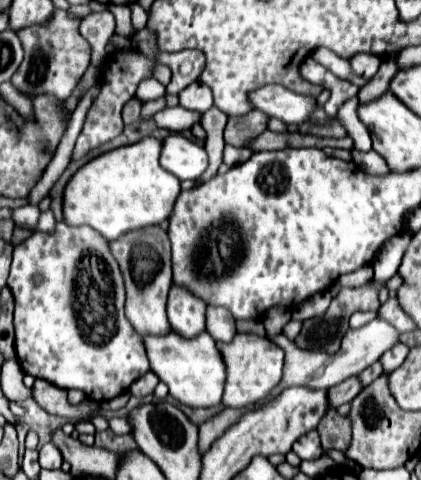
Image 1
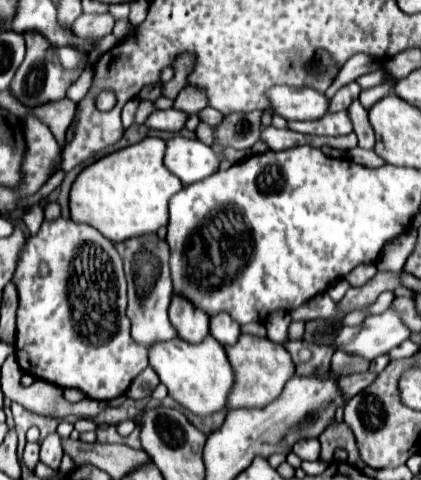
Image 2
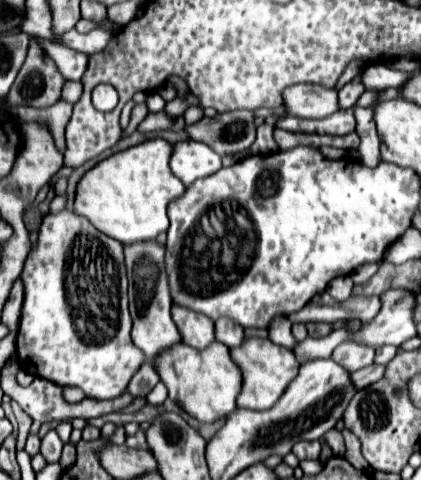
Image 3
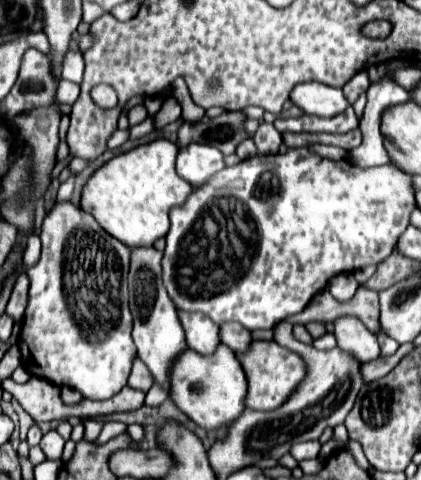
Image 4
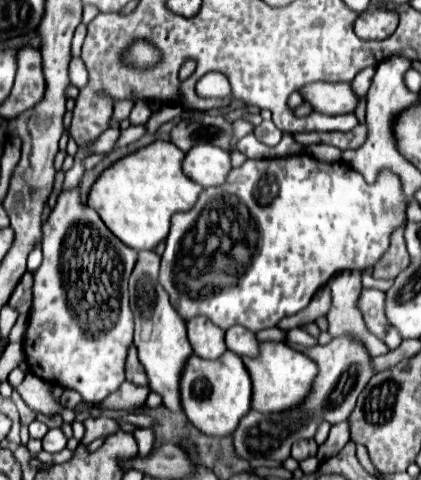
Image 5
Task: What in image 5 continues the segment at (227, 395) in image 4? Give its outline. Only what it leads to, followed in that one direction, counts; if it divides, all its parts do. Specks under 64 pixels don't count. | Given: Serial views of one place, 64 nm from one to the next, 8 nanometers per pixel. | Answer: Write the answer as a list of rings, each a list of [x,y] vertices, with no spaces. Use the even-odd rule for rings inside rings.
[[[226,350],[220,360],[204,360],[196,354],[188,358],[184,364],[182,380],[180,380],[180,404],[188,420],[204,434],[210,436],[230,436],[240,418],[248,414],[252,400],[252,382],[248,370],[244,368],[240,356]]]

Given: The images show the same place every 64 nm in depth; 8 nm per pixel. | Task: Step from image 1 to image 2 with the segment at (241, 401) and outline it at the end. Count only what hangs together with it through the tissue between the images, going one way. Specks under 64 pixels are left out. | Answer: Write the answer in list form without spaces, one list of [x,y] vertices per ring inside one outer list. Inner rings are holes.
[[[242,334],[234,346],[224,346],[224,350],[228,362],[236,370],[236,384],[232,384],[232,396],[228,396],[228,410],[268,406],[294,374],[294,364],[286,348],[268,338]]]

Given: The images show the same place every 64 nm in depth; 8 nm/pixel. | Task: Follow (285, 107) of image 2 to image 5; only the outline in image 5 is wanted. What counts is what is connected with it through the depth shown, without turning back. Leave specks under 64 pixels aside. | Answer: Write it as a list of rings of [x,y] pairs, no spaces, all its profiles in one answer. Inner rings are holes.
[[[312,82],[298,90],[302,100],[312,106],[314,112],[320,114],[348,114],[354,112],[358,104],[358,96],[352,92],[350,84],[328,84],[328,82]]]

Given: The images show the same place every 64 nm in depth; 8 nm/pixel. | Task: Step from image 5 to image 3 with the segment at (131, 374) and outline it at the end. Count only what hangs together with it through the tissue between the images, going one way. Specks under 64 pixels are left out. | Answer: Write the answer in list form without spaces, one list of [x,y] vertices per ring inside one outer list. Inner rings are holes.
[[[146,362],[146,364],[142,364],[142,368],[132,376],[132,380],[130,380],[130,384],[128,384],[128,392],[130,392],[130,396],[134,396],[134,398],[146,398],[148,392],[150,392],[158,382],[160,382],[160,378],[158,378],[154,366]]]

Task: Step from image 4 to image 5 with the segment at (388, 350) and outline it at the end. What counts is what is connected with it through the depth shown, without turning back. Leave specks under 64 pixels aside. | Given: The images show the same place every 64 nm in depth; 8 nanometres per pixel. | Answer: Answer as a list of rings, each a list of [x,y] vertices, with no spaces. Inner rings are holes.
[[[326,285],[314,294],[314,298],[310,300],[310,304],[308,304],[302,312],[298,312],[298,314],[294,314],[294,316],[286,316],[284,320],[280,320],[278,328],[282,328],[282,330],[292,330],[292,328],[296,328],[296,326],[304,326],[304,324],[308,324],[308,322],[316,322],[320,316],[326,316],[326,314],[328,314],[328,308],[330,308],[330,304],[332,304],[330,300],[332,300],[330,288]],[[364,288],[360,294],[360,312],[368,330],[374,336],[380,336],[380,340],[384,340],[390,350],[396,350],[400,346],[400,334],[388,324],[384,316],[384,292],[376,288]]]

